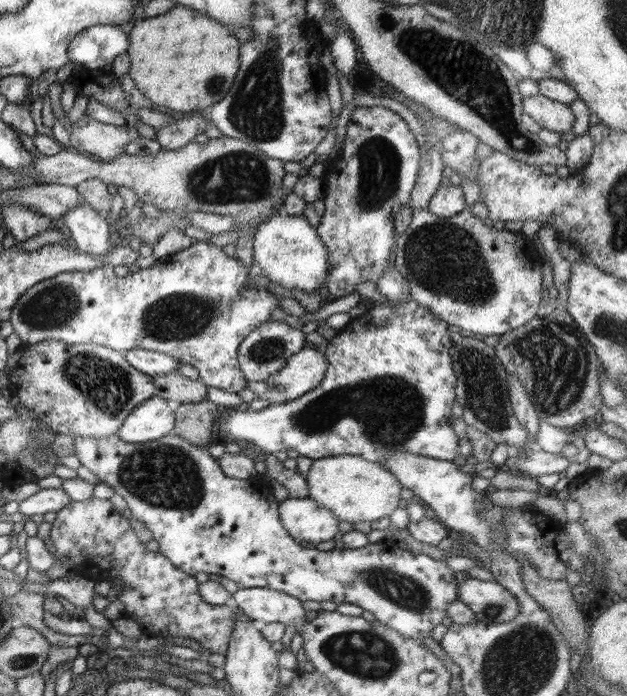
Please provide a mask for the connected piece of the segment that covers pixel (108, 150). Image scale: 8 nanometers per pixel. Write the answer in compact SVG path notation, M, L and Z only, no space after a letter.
M84 115L72 126L70 149L81 154L88 154L91 158L99 159L100 161L114 161L118 156L125 154L126 146L132 140L136 140L139 137L140 134L132 126L127 124L124 126L106 125Z

